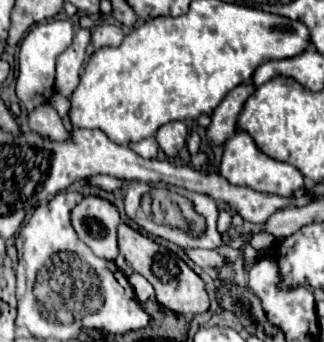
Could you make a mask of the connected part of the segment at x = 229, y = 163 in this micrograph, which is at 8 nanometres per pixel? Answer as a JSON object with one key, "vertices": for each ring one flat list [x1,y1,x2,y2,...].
{"vertices":[[236,132,232,136,232,140,228,140,228,144,224,144,220,174,230,184,250,186,260,192,272,192,272,194,280,194,280,196,292,196,294,192,304,188,304,176,292,164,266,156,262,150,258,150,254,140,246,132]]}

